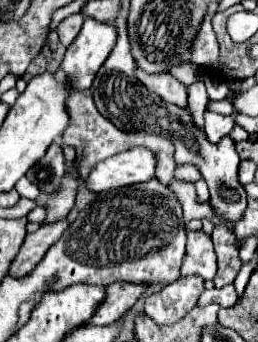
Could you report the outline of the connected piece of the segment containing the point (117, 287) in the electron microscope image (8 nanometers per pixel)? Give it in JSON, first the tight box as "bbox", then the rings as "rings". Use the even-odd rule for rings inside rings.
{"bbox":[87,282,145,326],"rings":[[[115,282],[111,286],[107,286],[107,296],[103,300],[103,304],[99,304],[99,308],[95,310],[95,314],[91,316],[91,320],[87,322],[89,326],[107,326],[117,322],[123,312],[127,312],[135,300],[141,296],[141,292],[145,292],[143,286],[137,284],[125,284],[125,282]]]}

